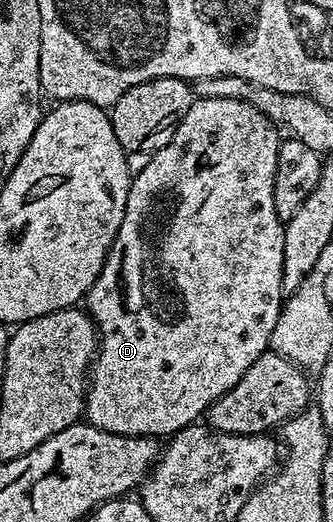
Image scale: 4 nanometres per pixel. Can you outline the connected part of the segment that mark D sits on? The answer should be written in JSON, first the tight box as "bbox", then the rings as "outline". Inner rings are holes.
{"bbox":[84,97,285,439],"outline":[[[197,97],[193,105],[187,111],[187,115],[183,115],[183,119],[179,123],[179,127],[175,131],[175,135],[171,139],[171,143],[167,143],[164,147],[157,150],[148,158],[149,161],[141,170],[132,174],[129,190],[127,191],[127,207],[123,211],[123,223],[119,223],[119,231],[113,240],[113,246],[109,248],[107,259],[103,263],[103,271],[99,275],[99,279],[95,279],[95,283],[90,287],[87,294],[87,312],[93,319],[93,324],[97,327],[99,334],[99,344],[97,346],[97,356],[94,357],[92,366],[87,374],[87,392],[85,395],[85,412],[84,420],[88,424],[99,427],[108,433],[118,433],[119,435],[127,435],[128,437],[155,437],[158,439],[168,438],[170,435],[186,429],[188,425],[194,424],[198,420],[197,417],[204,414],[211,407],[211,403],[215,403],[215,399],[219,399],[219,395],[223,395],[227,391],[231,391],[231,387],[235,387],[235,383],[239,383],[239,379],[243,379],[243,375],[247,371],[247,367],[251,367],[251,363],[255,363],[255,359],[259,359],[259,355],[266,352],[270,348],[273,340],[273,332],[275,331],[275,323],[281,317],[281,306],[283,304],[283,294],[281,291],[281,280],[283,279],[283,235],[285,227],[279,219],[279,215],[275,215],[275,199],[273,198],[273,184],[275,183],[275,163],[279,155],[279,147],[282,138],[277,137],[278,126],[269,120],[267,115],[263,115],[263,111],[259,111],[259,107],[255,107],[246,101],[239,99],[203,99]]]}

